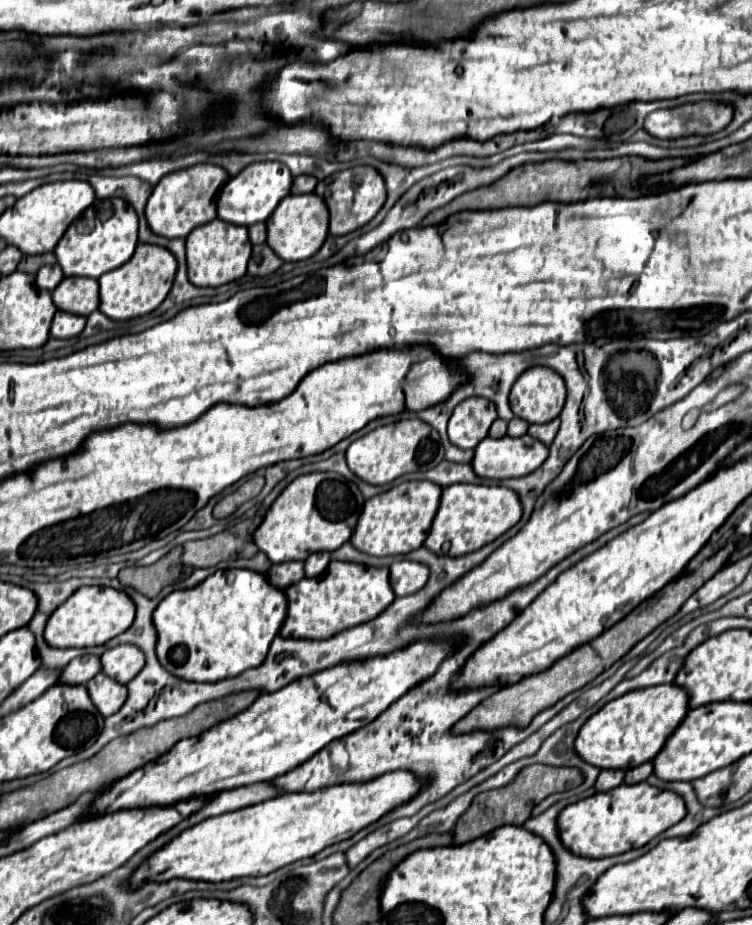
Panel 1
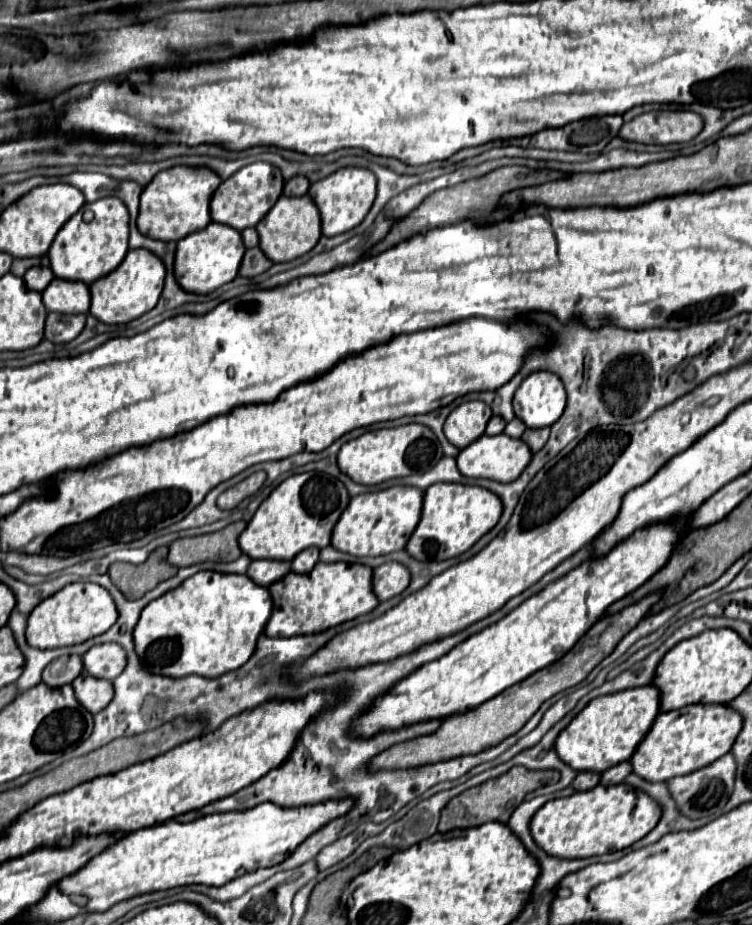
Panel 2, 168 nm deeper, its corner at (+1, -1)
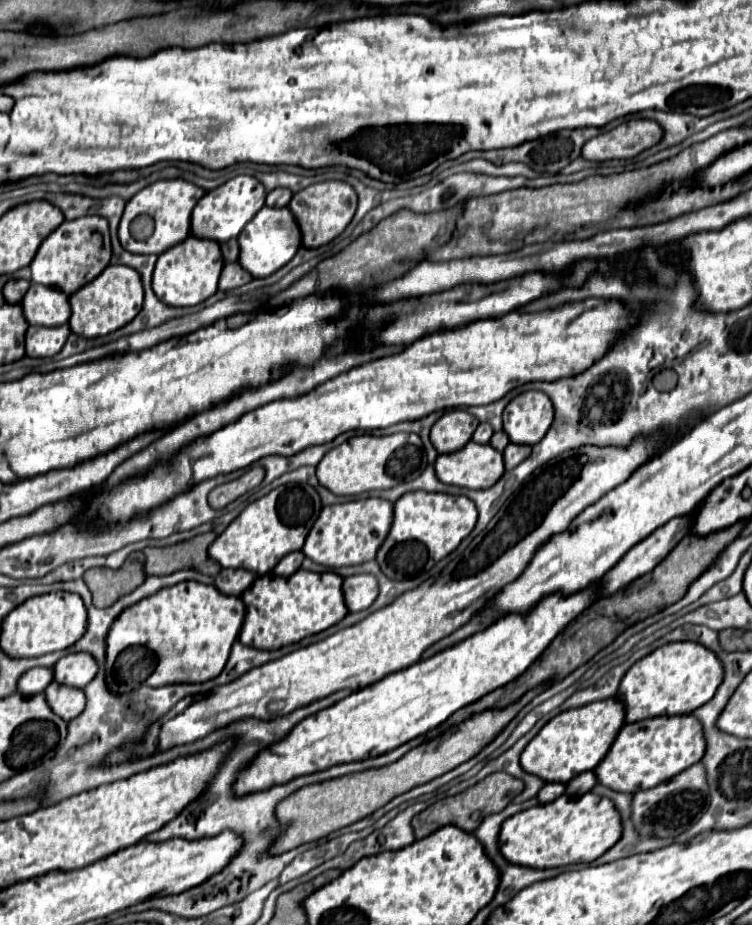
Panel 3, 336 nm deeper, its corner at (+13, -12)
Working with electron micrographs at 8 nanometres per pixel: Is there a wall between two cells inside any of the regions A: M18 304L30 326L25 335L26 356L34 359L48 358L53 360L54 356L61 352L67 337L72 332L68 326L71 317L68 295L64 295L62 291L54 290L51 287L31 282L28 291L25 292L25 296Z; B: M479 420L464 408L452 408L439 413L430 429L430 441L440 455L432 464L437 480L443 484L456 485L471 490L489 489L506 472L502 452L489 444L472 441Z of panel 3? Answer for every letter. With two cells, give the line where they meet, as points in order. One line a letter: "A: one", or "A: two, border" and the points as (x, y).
A: two, border (67, 324), (48, 326), (30, 326)
B: two, border (471, 440), (469, 439), (453, 452), (440, 454)

